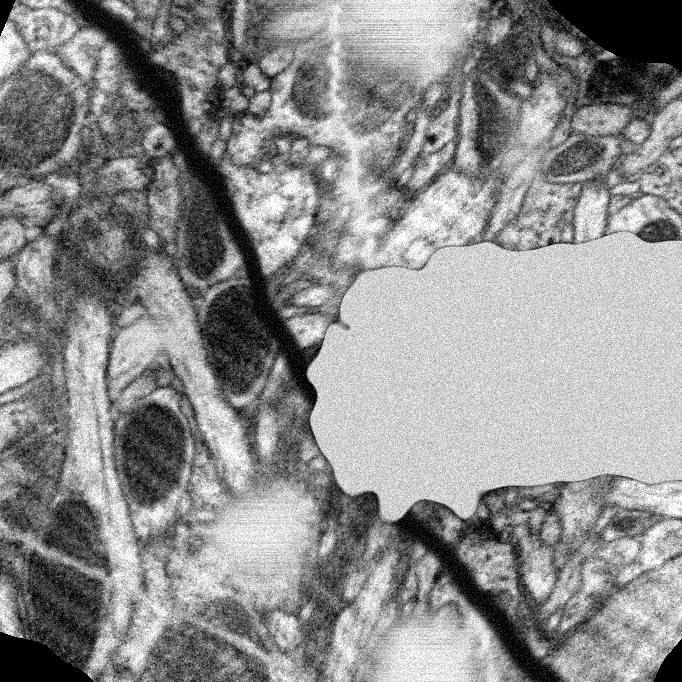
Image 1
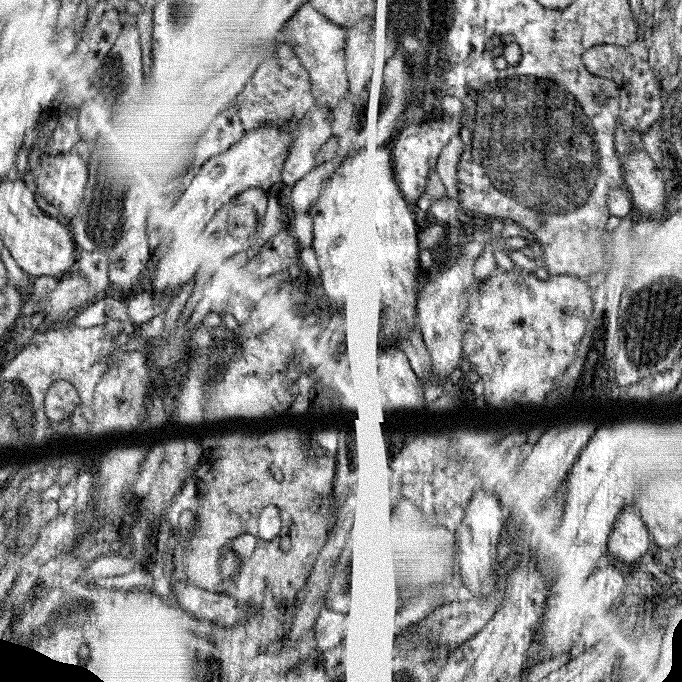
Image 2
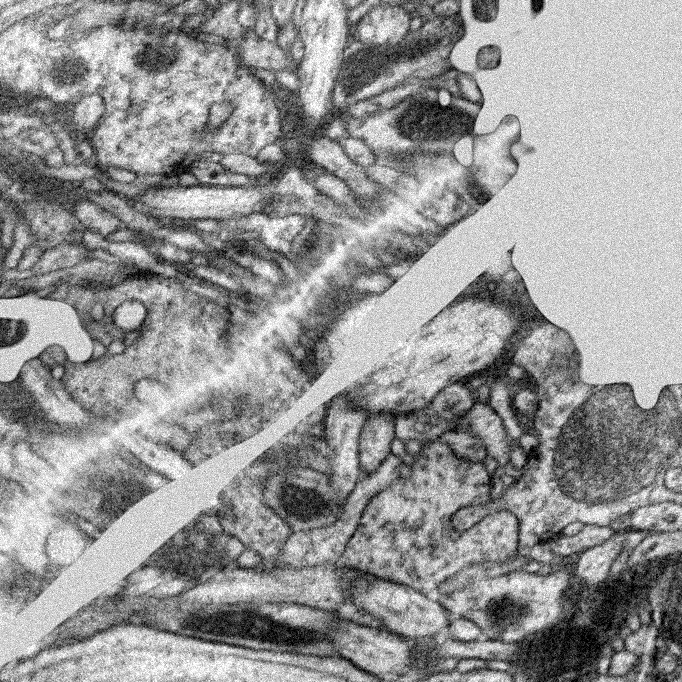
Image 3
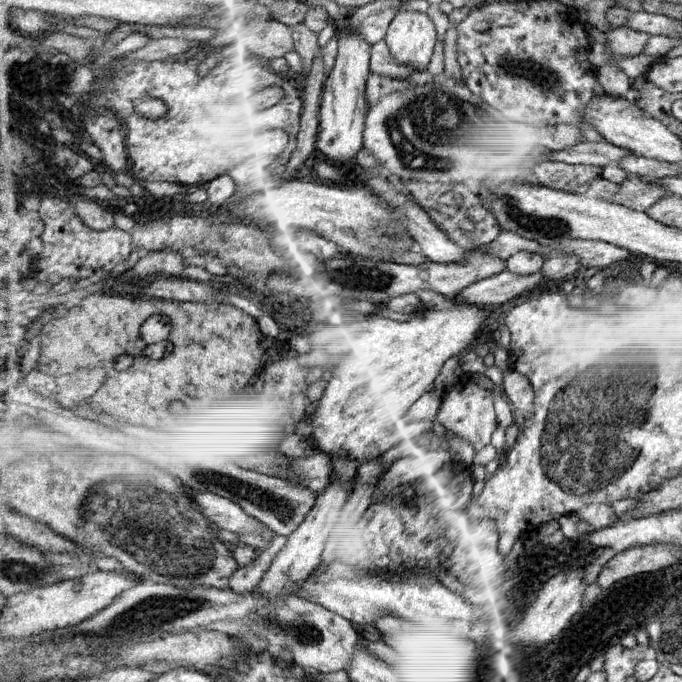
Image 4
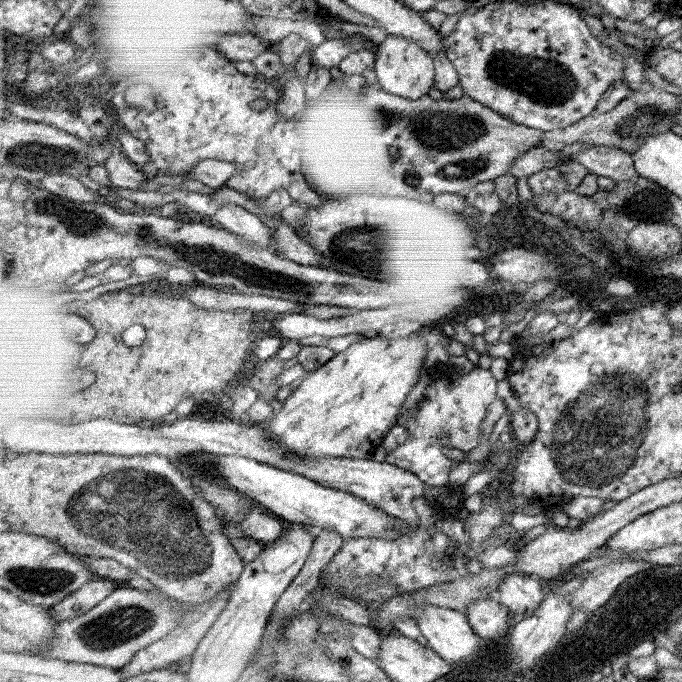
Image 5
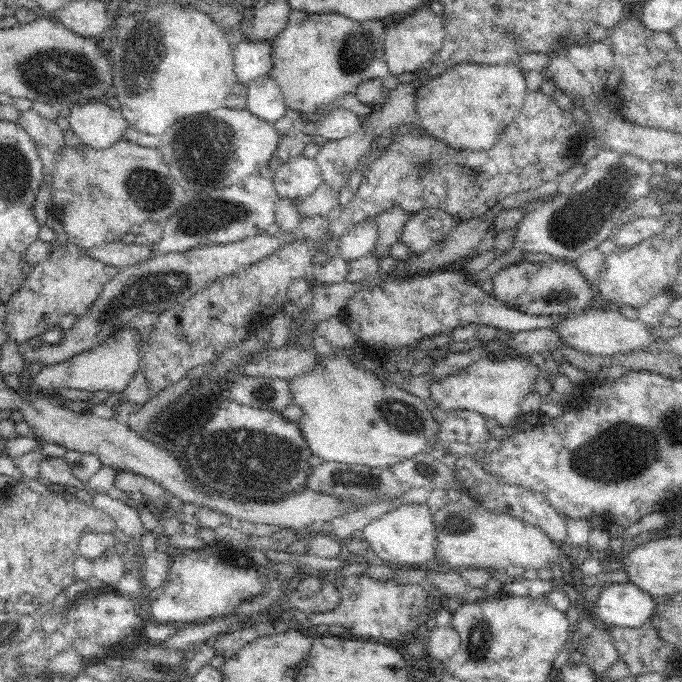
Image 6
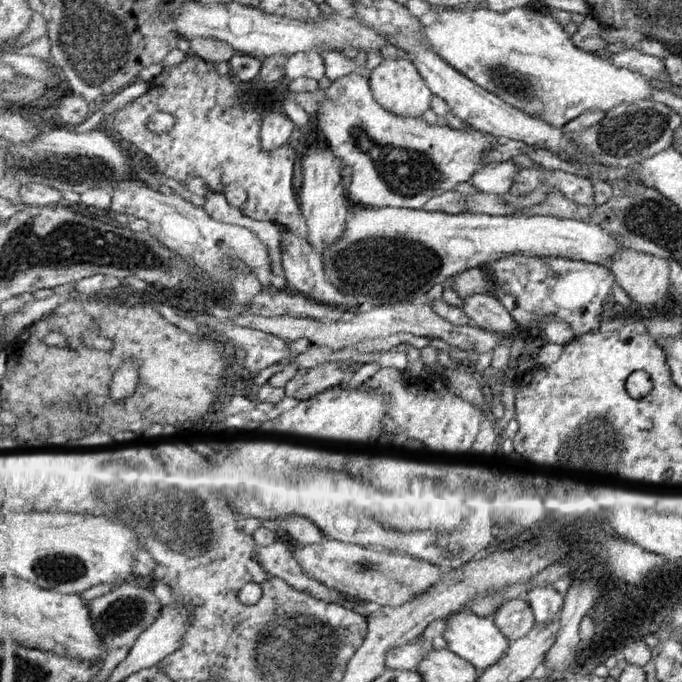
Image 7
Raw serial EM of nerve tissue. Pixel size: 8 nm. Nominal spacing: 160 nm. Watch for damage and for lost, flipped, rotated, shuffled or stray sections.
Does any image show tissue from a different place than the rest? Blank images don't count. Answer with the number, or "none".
6

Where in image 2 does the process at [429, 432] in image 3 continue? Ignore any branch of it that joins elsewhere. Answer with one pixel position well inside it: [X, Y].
[441, 308]

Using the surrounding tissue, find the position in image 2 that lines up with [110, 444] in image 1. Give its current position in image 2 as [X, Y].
[432, 600]

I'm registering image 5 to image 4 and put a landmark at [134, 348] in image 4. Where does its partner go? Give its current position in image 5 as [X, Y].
[124, 345]

